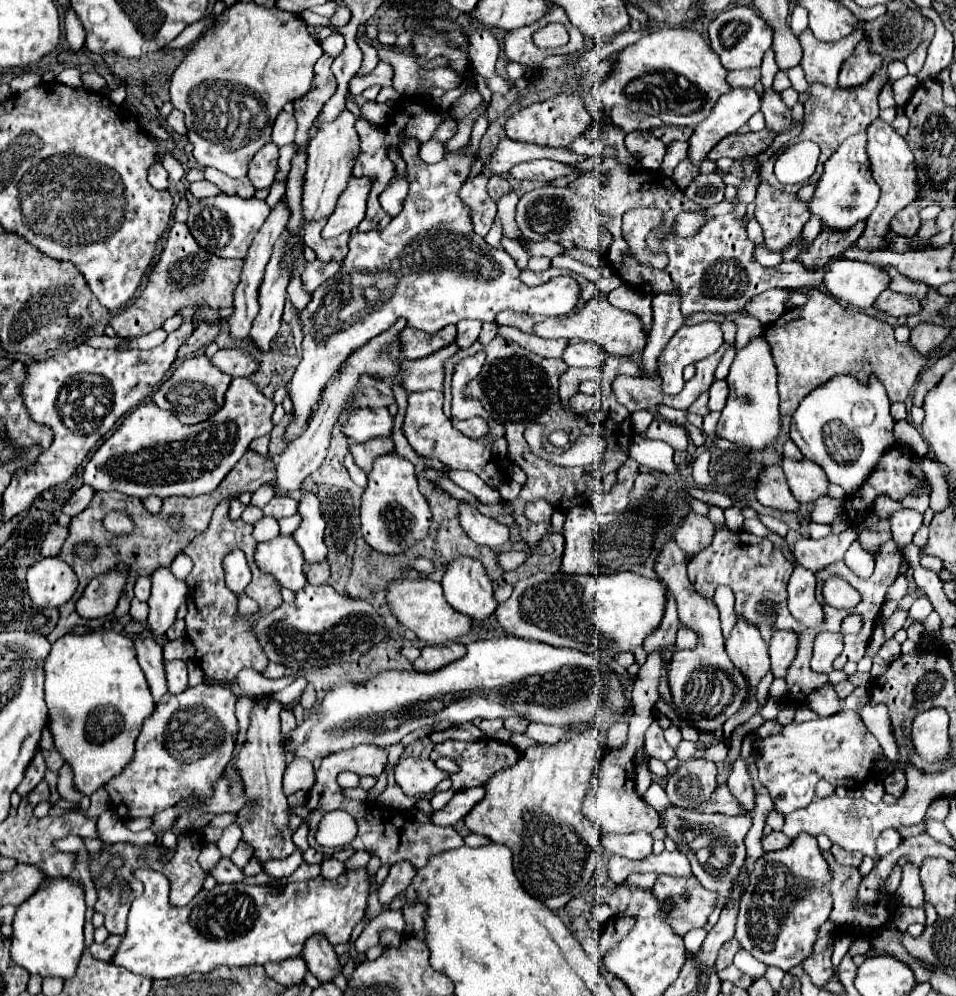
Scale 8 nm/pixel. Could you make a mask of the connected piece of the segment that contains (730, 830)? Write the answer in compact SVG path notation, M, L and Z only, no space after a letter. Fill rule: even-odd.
M671 805L663 821L665 821L667 835L677 843L677 849L687 855L693 875L707 891L713 891L717 895L717 909L721 909L727 903L733 883L745 863L743 839L751 827L747 825L747 817L741 817L741 815L723 817L719 813L703 815L703 813L691 813L687 809Z

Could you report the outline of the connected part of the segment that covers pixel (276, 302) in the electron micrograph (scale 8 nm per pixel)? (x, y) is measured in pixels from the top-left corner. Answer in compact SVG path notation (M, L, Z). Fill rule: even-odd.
M283 231L281 237L273 245L273 255L267 263L263 283L259 287L259 313L253 319L251 339L261 351L269 351L269 343L279 331L281 313L287 297L289 271L283 265L283 255L287 253L287 237L289 231Z

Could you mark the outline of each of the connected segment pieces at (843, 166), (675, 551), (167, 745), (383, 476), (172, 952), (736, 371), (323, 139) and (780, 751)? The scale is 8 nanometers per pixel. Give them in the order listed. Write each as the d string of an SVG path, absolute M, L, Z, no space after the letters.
M867 131L849 137L837 153L825 163L825 173L817 183L817 191L809 201L811 213L819 215L827 229L849 229L859 219L867 219L879 201L879 185L871 177L871 161L867 155Z
M669 541L655 565L657 577L667 585L669 593L675 597L677 613L681 625L697 633L697 645L689 651L677 651L671 659L671 695L675 705L683 709L683 713L691 715L691 707L741 707L745 697L749 695L749 683L741 669L737 669L723 647L723 633L719 623L717 605L699 593L695 593L693 585L687 579L687 559L675 541Z
M199 683L197 687L187 687L179 695L167 693L167 697L157 703L153 717L143 723L131 765L119 777L115 777L115 781L105 785L115 811L123 817L129 813L129 819L151 817L159 809L167 809L167 805L175 805L175 801L181 801L191 793L207 793L207 789L211 789L211 785L215 785L219 775L225 771L237 743L239 725L235 717L235 703L235 693L217 683Z
M387 453L373 461L373 469L367 477L369 485L365 487L361 503L363 537L375 551L391 555L403 553L419 539L423 539L431 525L431 511L417 487L415 465L397 453Z
M137 869L133 877L143 883L143 895L135 897L131 903L127 931L111 963L149 979L169 979L177 975L209 973L211 969L217 969L223 965L249 967L249 965L265 965L269 961L299 957L299 949L303 949L303 941L307 941L307 937L315 933L323 933L331 945L347 943L353 927L365 915L367 895L369 895L367 869L357 869L357 871L345 871L333 881L317 877L311 881L287 883L283 887L283 893L279 895L273 895L263 885L219 883L211 891L201 889L185 907L175 909L169 903L170 883L163 873L157 873L151 869Z
M753 337L743 349L739 349L725 381L729 385L729 399L725 409L721 411L715 435L733 443L747 445L751 449L763 449L775 443L781 431L781 415L777 393L777 369L773 363L769 343L763 337Z
M343 109L337 119L329 123L319 123L315 137L307 147L307 171L303 185L303 219L323 219L329 217L335 209L335 201L347 187L347 181L353 171L355 157L359 155L359 135L355 131L357 117Z
M841 711L835 717L785 725L779 733L755 741L753 749L761 753L757 759L759 781L769 789L775 809L781 813L807 807L819 779L847 789L859 785L873 775L875 759L881 755L877 739L867 731L863 719L855 711Z

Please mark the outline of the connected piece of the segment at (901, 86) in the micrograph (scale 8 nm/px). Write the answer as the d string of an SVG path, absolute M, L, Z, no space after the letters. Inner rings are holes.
M907 75L907 77L903 77L903 79L899 79L899 81L893 83L893 97L897 101L897 107L905 107L907 105L907 101L911 99L911 95L917 89L917 83L919 81L913 75Z

